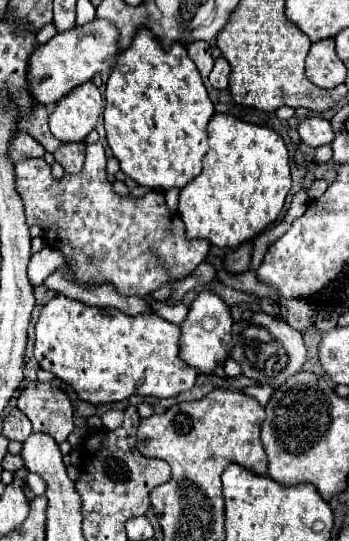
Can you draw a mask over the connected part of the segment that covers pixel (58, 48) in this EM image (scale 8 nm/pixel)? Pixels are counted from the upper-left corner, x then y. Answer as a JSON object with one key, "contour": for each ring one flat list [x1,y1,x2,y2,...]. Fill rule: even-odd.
{"contour":[[94,19,86,27,74,27,64,33,56,33,48,43,38,45,34,55,30,57,28,83,34,99,40,105,56,103,64,95,68,95,76,85,92,81,94,75,110,71,116,65,118,55,118,29,114,23,104,19]]}

